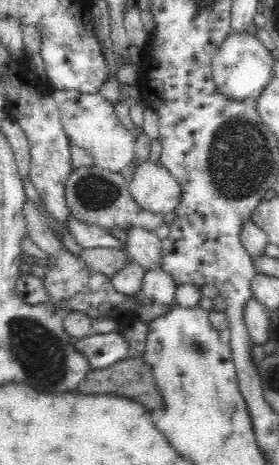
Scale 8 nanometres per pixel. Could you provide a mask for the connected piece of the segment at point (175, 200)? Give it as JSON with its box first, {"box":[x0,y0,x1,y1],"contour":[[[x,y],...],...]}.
{"box":[128,162,181,216],"contour":[[[140,162],[128,187],[131,197],[142,209],[166,216],[174,212],[180,202],[181,185],[159,163]]]}

